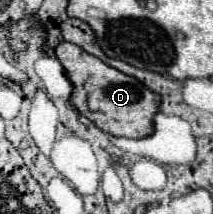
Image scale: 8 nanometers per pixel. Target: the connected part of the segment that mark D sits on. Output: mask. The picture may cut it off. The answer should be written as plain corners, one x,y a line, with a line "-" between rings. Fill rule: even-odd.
60,42
56,46
56,58
60,60
68,80
72,82
70,102
74,108
94,122
102,132
124,138
144,138
152,134
152,118
158,112
160,96
150,92
136,78
118,72
112,66
106,66
102,60
90,56
82,48
70,42

